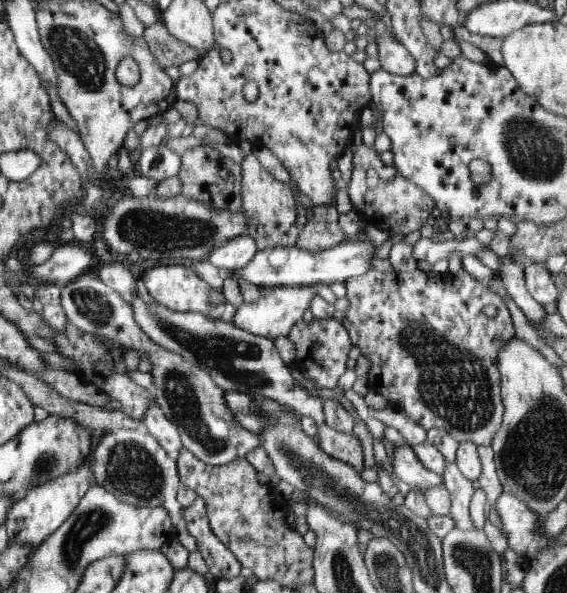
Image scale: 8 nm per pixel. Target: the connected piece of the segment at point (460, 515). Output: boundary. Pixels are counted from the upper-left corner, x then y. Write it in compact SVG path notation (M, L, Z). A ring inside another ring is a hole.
M445 461L444 487L451 496L451 508L449 508L449 517L453 519L455 528L463 531L471 531L475 525L469 516L469 503L474 495L475 487L459 471L456 463Z

